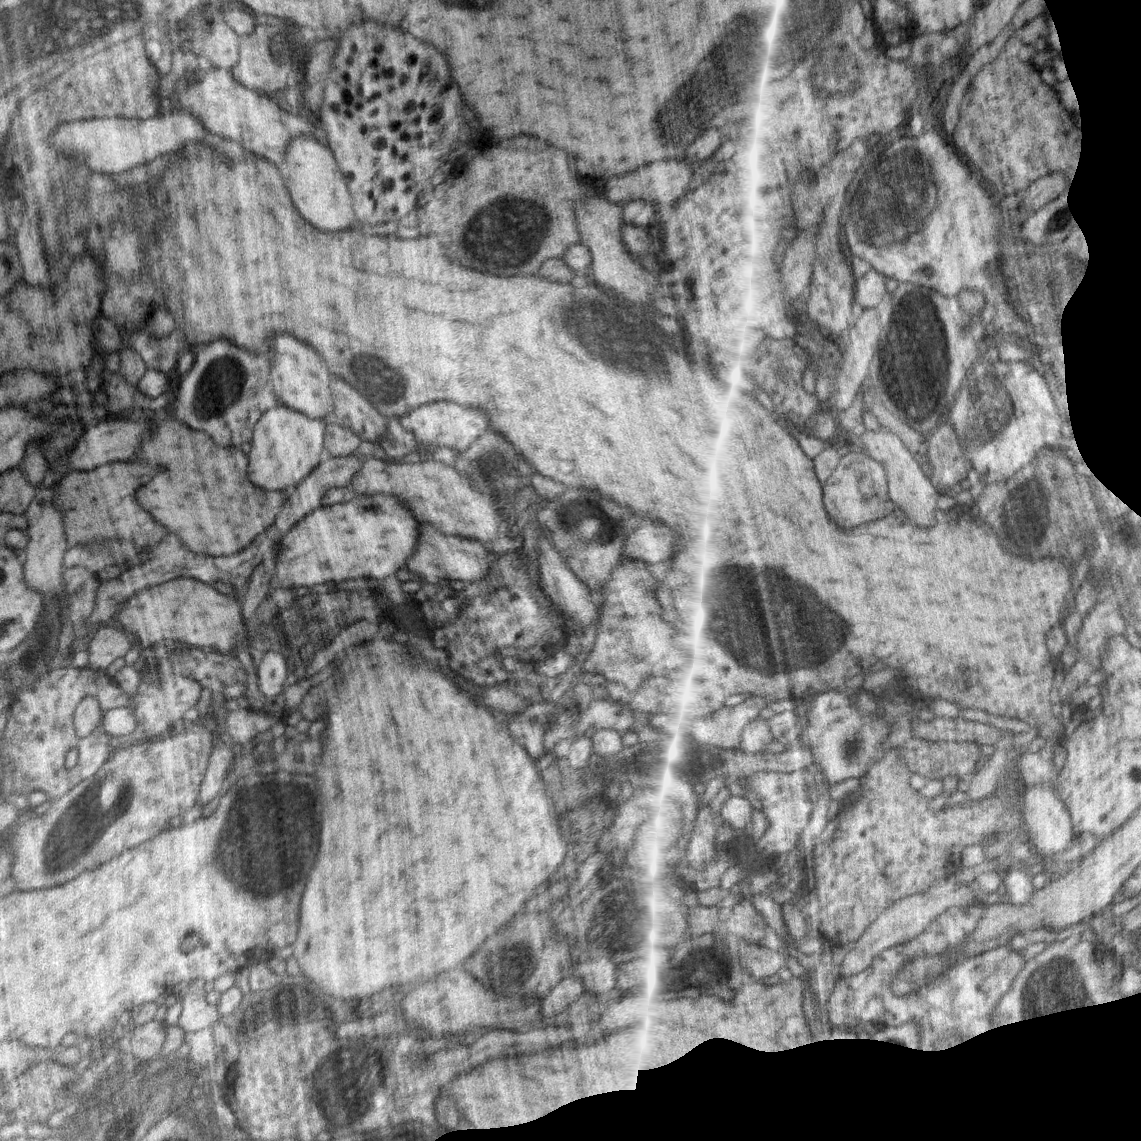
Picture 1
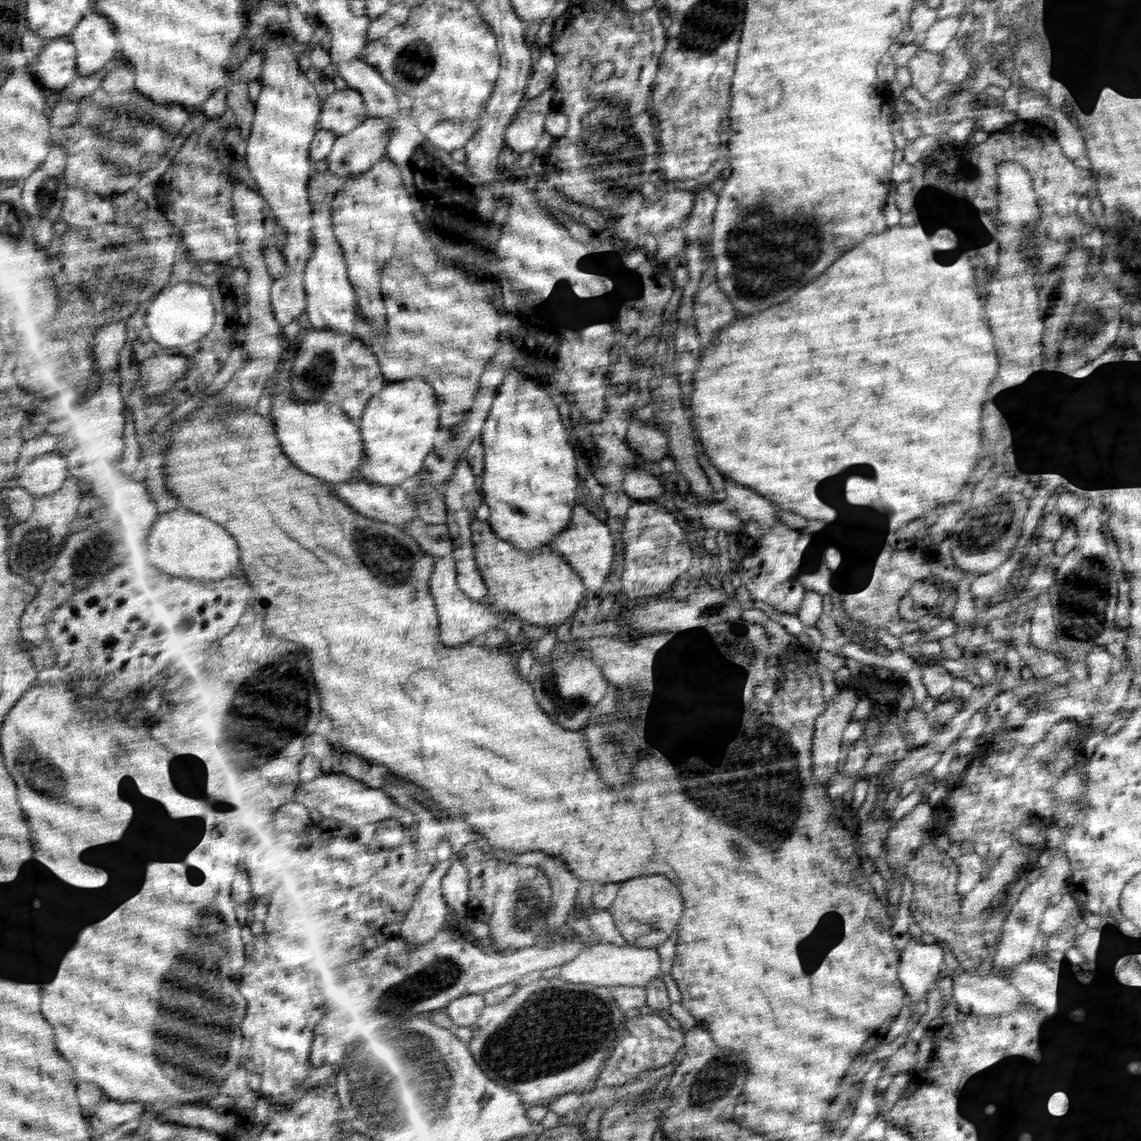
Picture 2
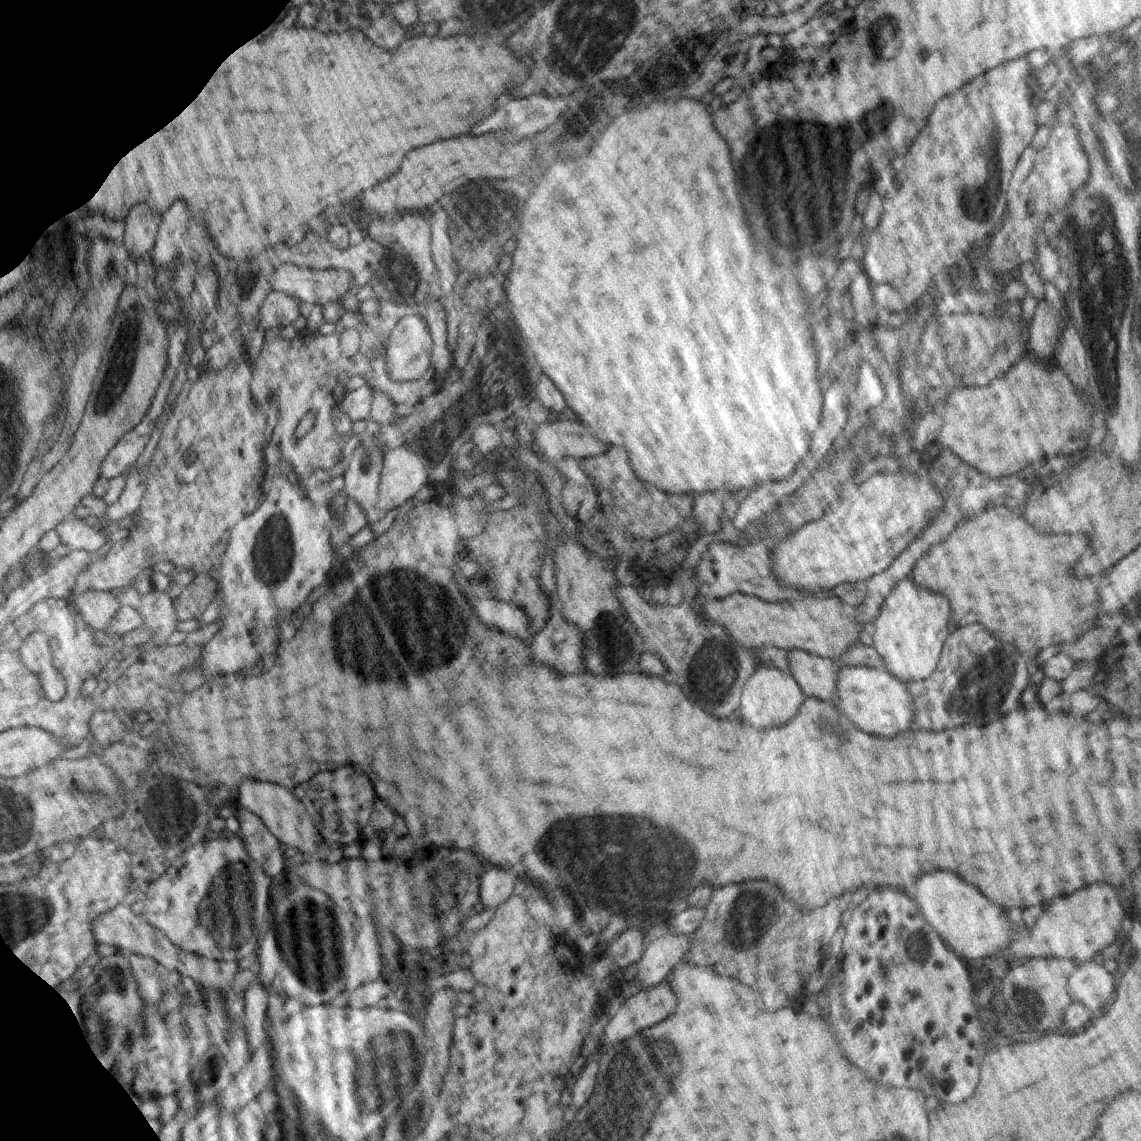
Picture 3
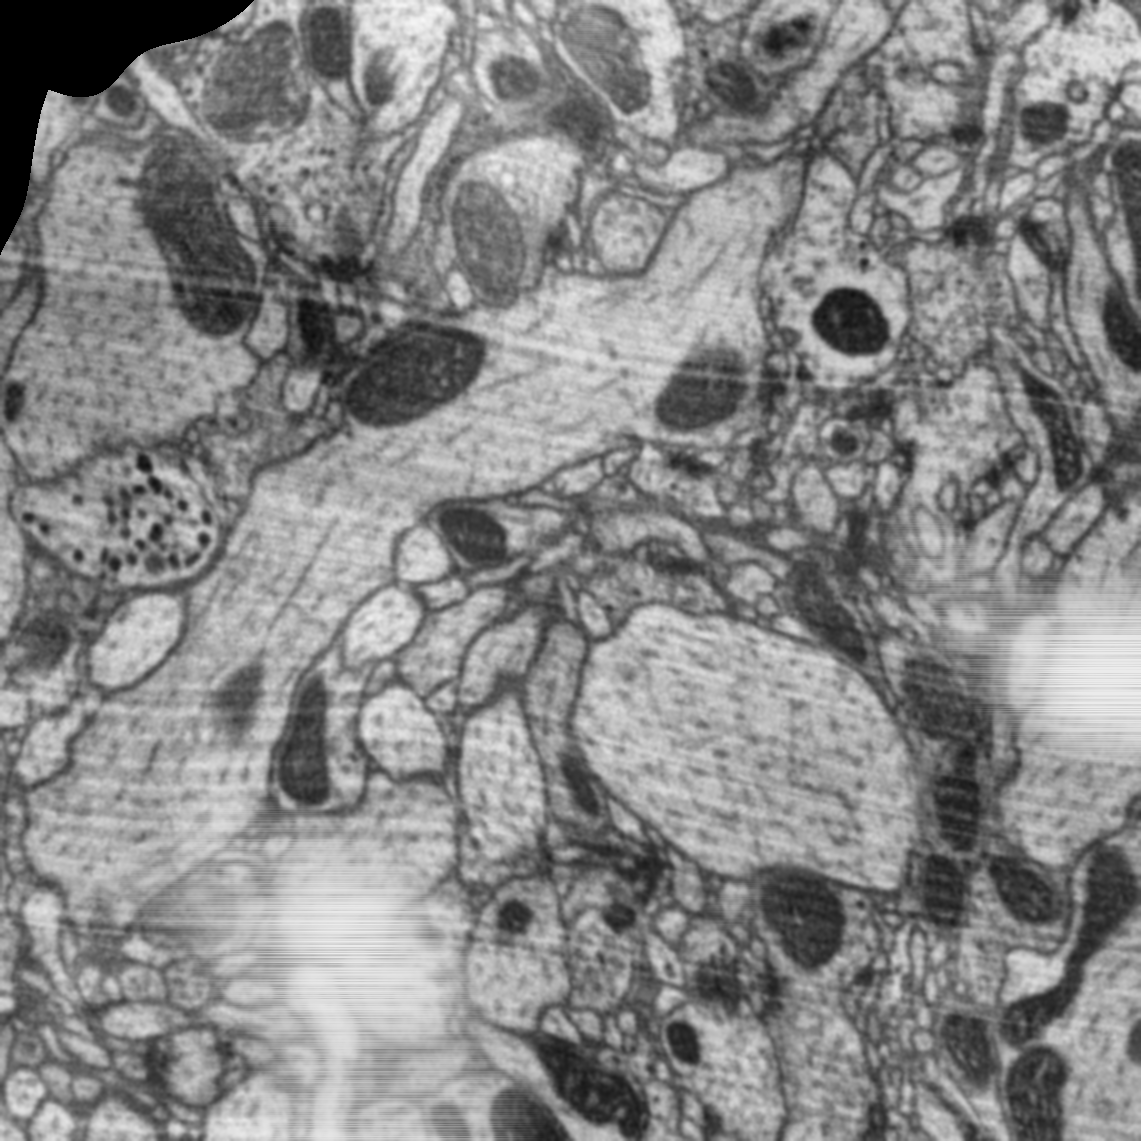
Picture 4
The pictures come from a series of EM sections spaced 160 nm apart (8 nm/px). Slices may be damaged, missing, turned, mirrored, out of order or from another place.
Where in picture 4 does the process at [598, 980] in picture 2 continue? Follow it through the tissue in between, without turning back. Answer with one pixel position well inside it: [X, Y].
[688, 167]

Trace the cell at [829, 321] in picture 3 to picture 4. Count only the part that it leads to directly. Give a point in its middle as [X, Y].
[688, 890]

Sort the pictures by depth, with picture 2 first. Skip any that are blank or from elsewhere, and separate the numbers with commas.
2, 1, 3, 4

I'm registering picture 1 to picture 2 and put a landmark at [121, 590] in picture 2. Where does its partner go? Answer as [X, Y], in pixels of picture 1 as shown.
[359, 116]

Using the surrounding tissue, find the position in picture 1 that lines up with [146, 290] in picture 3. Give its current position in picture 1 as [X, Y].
[869, 1026]

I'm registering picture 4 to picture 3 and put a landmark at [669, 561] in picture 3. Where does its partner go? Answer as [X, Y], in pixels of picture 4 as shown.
[586, 578]

